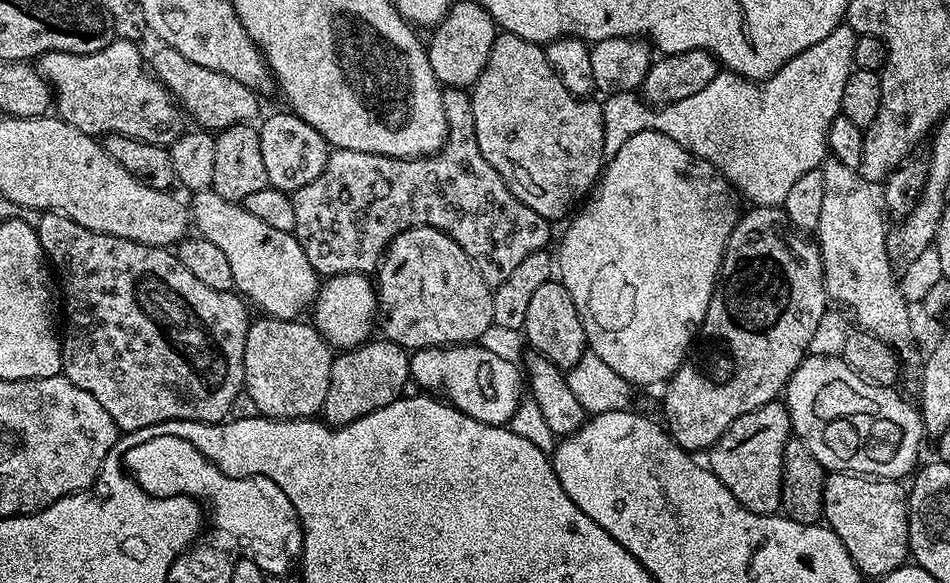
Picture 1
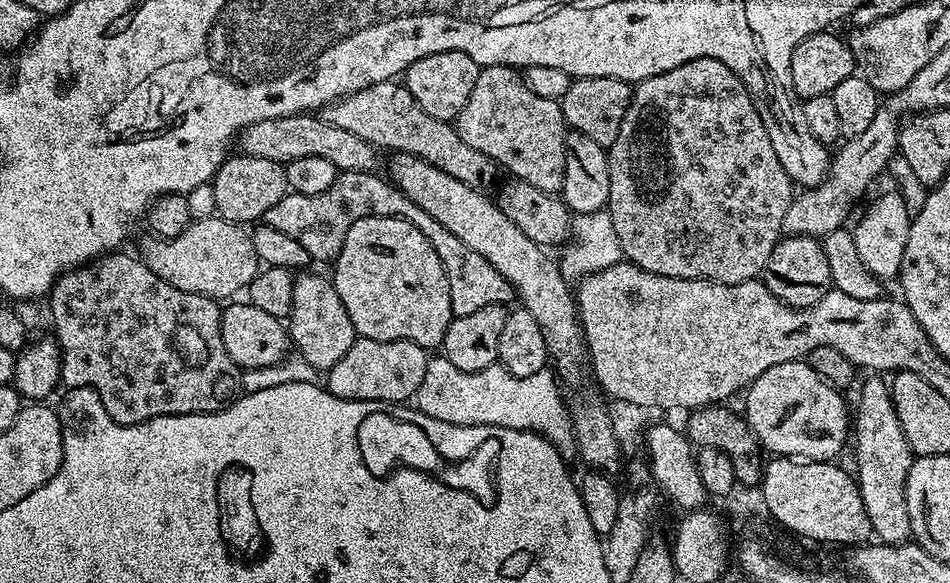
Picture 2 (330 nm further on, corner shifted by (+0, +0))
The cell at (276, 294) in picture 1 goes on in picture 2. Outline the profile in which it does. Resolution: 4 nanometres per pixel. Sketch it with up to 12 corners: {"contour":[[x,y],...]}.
{"contour":[[327,275],[295,277],[290,344],[327,370],[358,337]]}

